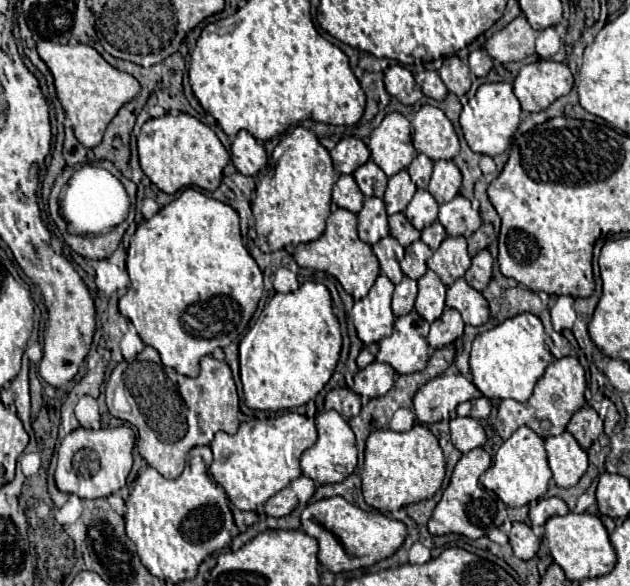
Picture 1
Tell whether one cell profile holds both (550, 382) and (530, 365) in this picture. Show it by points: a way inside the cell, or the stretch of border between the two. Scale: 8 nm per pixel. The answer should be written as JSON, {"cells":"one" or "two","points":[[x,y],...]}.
{"cells":"two","points":[[498,402],[507,399],[526,402],[532,396],[532,392],[538,380],[544,375],[546,368],[555,359]]}

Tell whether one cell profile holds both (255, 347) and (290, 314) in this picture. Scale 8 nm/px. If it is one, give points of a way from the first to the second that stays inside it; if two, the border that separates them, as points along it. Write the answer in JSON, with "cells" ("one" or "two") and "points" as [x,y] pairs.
{"cells":"one","points":[[278,335]]}

